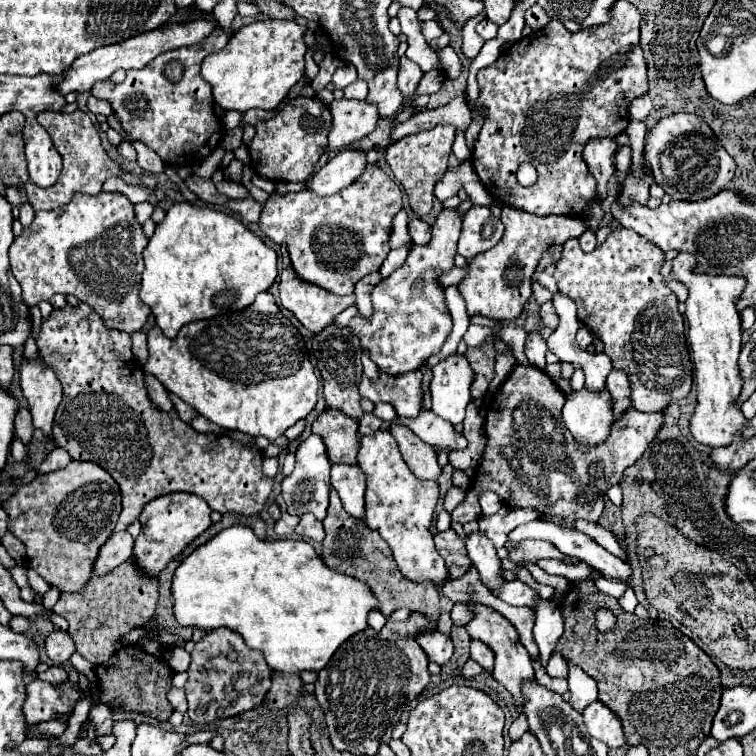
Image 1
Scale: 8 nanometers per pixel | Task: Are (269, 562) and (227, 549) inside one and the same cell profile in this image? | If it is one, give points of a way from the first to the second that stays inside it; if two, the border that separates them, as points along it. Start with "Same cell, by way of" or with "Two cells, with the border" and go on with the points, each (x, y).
Same cell, by way of (264, 558)

